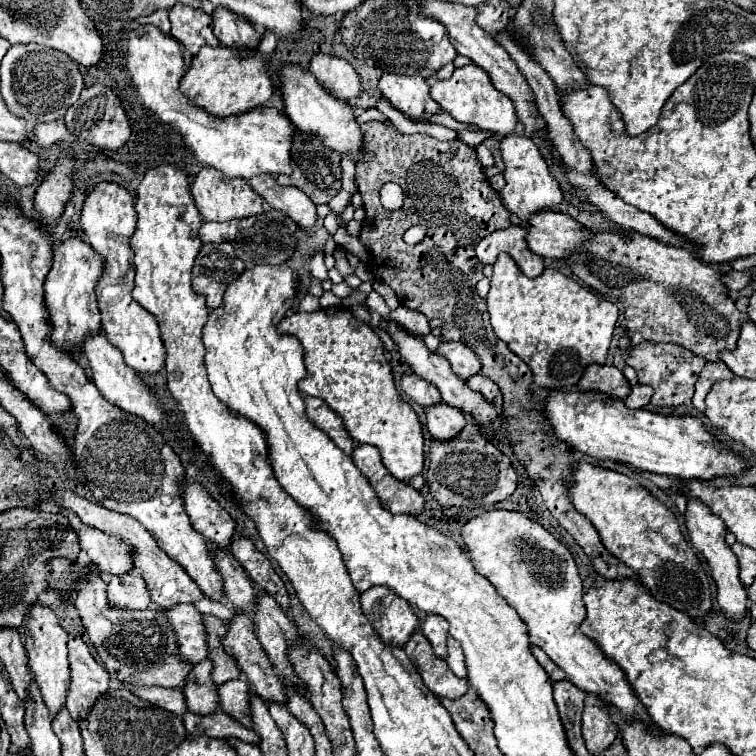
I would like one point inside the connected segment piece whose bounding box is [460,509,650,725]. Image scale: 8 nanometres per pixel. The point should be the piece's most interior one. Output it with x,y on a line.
537,575

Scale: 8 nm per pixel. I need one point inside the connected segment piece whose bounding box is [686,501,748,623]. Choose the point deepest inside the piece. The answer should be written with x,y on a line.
707,531

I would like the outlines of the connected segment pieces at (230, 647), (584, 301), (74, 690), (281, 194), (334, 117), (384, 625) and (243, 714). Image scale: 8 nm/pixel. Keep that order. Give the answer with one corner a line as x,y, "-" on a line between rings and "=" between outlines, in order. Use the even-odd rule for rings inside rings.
234,611
234,617
232,617
230,621
226,621
226,627
228,627
228,631
226,631
224,639
222,639
224,651
230,653
230,655
236,659
236,663
240,665
240,669
246,673
246,679
248,679
248,683
252,685
252,689
254,689
264,701
280,701
280,703
284,703
284,685
282,685
282,681
276,677
276,673
274,673
274,669
272,669
272,663
268,661
268,657
266,657
262,645
258,643
258,637
256,637
256,633
254,633
254,623
252,623
252,619
250,619
248,615
240,613
240,611
=
500,253
494,263
492,285
486,297
492,327
498,339
506,341
510,351
514,351
534,373
534,383
546,389
566,389
574,387
590,363
604,363
612,341
614,325
618,321
618,307
612,301
602,301
596,293
588,291
574,279
566,277
556,269
544,269
536,279
528,279
508,253
=
70,635
68,655
72,681
66,709
76,721
84,721
86,715
92,711
92,705
108,691
110,675
102,665
94,661
88,651
88,645
76,635
=
272,175
252,177
252,181
248,181
248,183
252,185
252,189
256,193
260,193
270,203
272,209
284,211
300,227
310,229
316,225
316,219
318,219
316,205
310,201
310,197
304,191
278,185
=
286,65
280,73
282,73
282,95
284,95
284,105
286,105
284,113
288,115
288,119
298,129
324,137
324,143
330,149
336,149
340,155
352,155
352,157
356,157
356,161
364,159
360,153
362,131
360,131
350,107
344,101
328,95
318,85
318,81
312,77
312,73
308,73
306,69
302,69
298,65
=
374,585
364,591
360,603
372,627
388,643
404,645
418,627
418,617
412,605
384,585
=
242,679
226,681
218,687
218,703
224,713
240,721
244,727
252,729
252,715
250,715
250,685

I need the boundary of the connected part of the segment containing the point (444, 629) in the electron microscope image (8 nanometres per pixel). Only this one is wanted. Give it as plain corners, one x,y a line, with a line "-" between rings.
426,615
420,627
420,633
430,641
438,657
446,657
446,639
448,639
448,621
438,615

